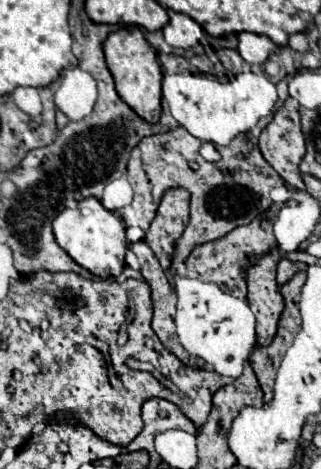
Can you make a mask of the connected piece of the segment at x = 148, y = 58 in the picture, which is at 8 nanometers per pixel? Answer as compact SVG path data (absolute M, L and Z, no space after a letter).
M120 27L118 31L110 33L104 41L104 55L108 69L114 77L116 91L122 101L136 111L144 121L156 123L160 119L160 97L162 97L162 69L156 59L156 51L148 45L142 31L138 27Z

